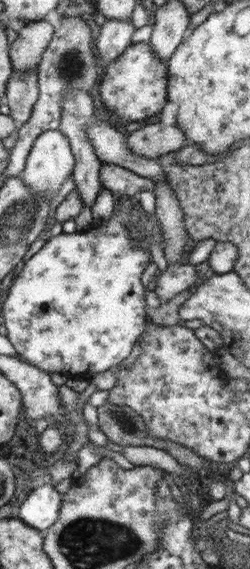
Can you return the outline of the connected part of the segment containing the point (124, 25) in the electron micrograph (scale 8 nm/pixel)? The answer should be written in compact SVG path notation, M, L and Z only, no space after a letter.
M106 19L100 26L100 32L95 38L95 55L105 63L110 63L128 46L130 36L135 30L132 20Z

